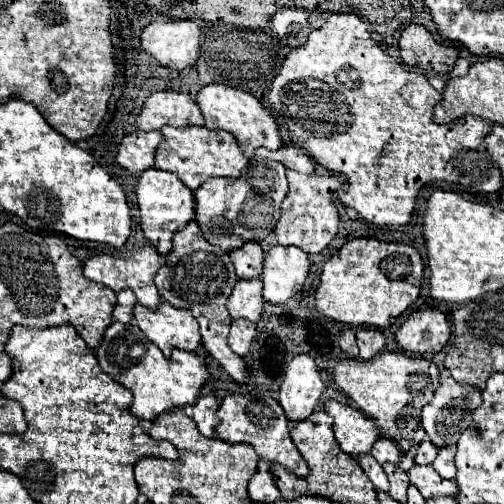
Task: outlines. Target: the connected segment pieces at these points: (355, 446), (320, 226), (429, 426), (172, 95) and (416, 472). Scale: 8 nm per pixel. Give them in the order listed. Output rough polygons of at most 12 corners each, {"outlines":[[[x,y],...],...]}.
{"outlines":[[[327,401],[335,439],[351,457],[369,453],[381,431],[359,409]],[[287,171],[281,245],[321,253],[337,235],[341,175]],[[443,375],[421,409],[437,447],[455,445],[481,391]],[[177,91],[153,93],[137,117],[141,131],[203,127],[195,99]],[[431,465],[407,475],[425,499],[457,495],[457,481],[439,477]]]}

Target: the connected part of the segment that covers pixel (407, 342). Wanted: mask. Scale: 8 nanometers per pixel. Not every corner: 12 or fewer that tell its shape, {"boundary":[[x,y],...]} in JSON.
{"boundary":[[415,311],[399,327],[409,353],[439,353],[451,337],[447,315]]}

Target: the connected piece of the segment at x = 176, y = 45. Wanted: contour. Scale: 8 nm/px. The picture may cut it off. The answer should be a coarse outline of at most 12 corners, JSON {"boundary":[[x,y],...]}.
{"boundary":[[195,21],[151,23],[141,45],[163,67],[199,59]]}

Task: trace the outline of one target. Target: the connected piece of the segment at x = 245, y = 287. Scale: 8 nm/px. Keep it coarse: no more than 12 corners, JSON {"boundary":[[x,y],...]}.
{"boundary":[[241,279],[227,309],[231,319],[263,315],[261,279]]}

